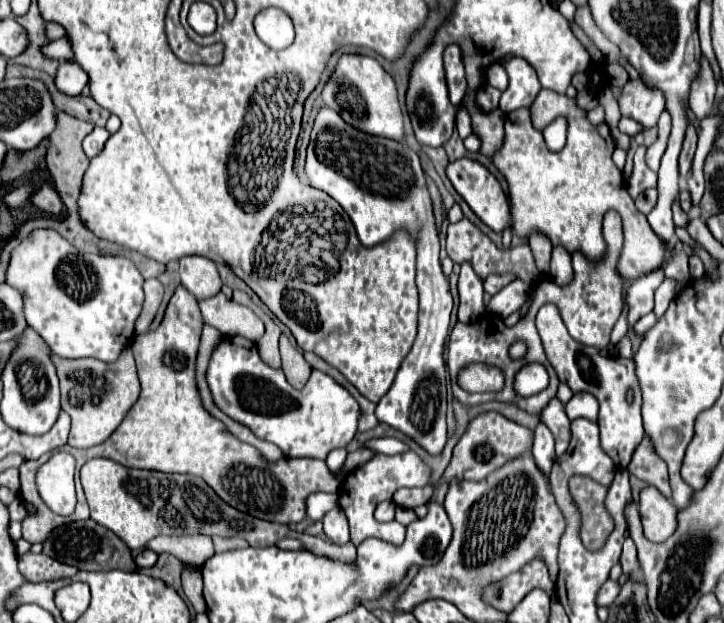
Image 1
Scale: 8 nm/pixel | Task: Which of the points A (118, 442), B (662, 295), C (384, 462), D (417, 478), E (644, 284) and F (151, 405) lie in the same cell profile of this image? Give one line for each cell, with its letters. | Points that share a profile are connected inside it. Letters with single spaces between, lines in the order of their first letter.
A F
B
C D
E

